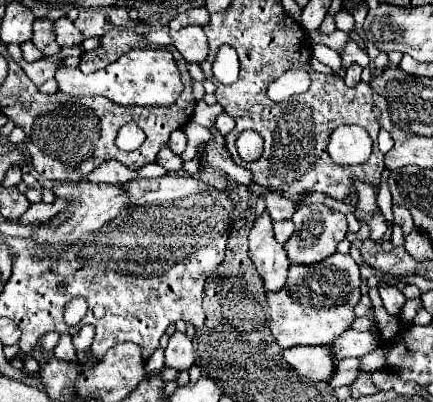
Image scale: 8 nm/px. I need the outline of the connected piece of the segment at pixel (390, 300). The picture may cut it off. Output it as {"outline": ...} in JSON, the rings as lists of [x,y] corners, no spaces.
{"outline":[[[382,286],[382,288],[378,288],[378,290],[380,290],[380,296],[382,296],[382,302],[384,302],[386,312],[388,312],[390,316],[400,316],[402,306],[404,306],[404,302],[406,302],[404,294],[402,294],[398,288],[394,288],[394,286]]]}

